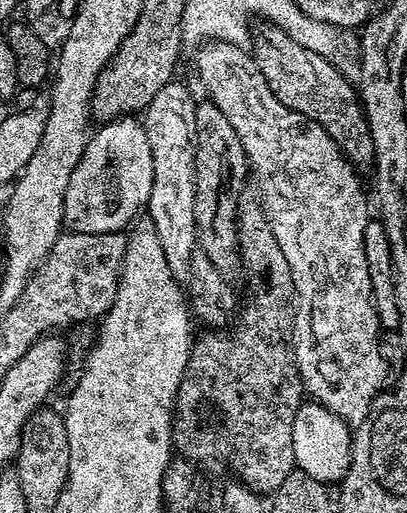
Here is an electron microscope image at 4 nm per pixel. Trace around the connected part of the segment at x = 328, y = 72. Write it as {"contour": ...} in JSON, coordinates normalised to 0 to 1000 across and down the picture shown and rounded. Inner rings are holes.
{"contour":[[[663,45],[634,49],[641,51],[634,57],[629,51],[617,64],[617,109],[629,119],[646,154],[656,154],[656,170],[666,170],[666,177],[676,177],[676,193],[686,193],[686,201],[715,209],[715,216],[742,220],[762,240],[794,248],[794,255],[803,255],[803,263],[813,263],[818,277],[833,285],[840,298],[857,308],[870,324],[904,324],[916,312],[912,255],[872,166],[848,154],[835,133],[818,127],[808,115],[735,90],[725,78],[715,76],[713,68],[700,66],[681,49]]]}

